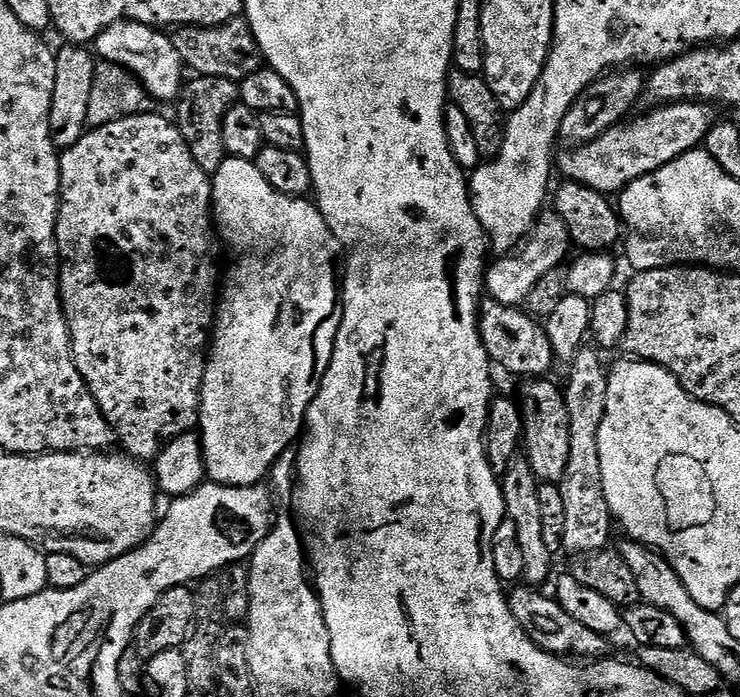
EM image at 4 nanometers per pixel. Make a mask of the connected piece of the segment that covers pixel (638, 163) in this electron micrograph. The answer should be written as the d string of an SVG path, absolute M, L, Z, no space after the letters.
M704 102L661 104L647 114L640 114L637 120L632 120L633 118L625 119L617 124L615 128L606 130L606 134L602 134L597 140L569 147L567 149L569 152L564 152L561 156L559 153L559 175L561 172L565 181L574 184L585 184L605 194L619 194L624 191L624 187L630 182L634 182L651 172L656 172L659 168L674 162L680 156L699 149L703 145L704 135L708 133L708 129L717 123L718 120L718 116L715 116L708 108L711 107Z

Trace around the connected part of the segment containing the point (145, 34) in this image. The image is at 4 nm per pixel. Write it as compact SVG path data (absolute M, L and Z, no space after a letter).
M122 19L96 33L94 52L100 60L121 64L134 73L149 97L175 101L182 91L186 80L186 65L167 31L142 20Z

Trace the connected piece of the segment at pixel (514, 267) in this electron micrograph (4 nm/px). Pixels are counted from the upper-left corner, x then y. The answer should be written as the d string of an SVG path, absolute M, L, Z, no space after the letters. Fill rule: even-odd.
M554 210L541 211L523 244L524 249L521 252L516 252L513 256L504 256L501 260L493 259L487 269L487 295L499 304L523 305L523 300L539 286L540 280L546 279L560 263L563 265L569 259L568 251L573 251L574 248L570 234L566 230L566 222L562 222L562 218Z

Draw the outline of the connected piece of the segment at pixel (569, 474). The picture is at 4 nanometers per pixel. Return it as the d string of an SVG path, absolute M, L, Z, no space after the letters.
M585 346L567 365L568 381L563 381L562 391L570 418L570 462L566 462L566 474L560 479L562 503L566 509L566 530L563 551L587 554L603 552L609 547L614 521L608 508L606 494L602 490L602 458L598 458L598 426L606 414L606 390L609 365L604 365L601 353L595 347Z

